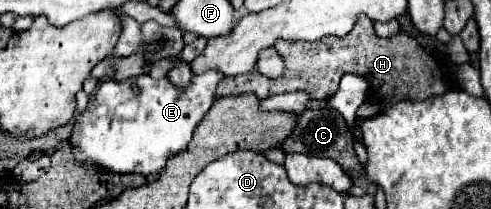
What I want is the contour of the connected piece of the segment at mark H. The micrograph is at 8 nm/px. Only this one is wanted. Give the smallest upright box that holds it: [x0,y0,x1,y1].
[217,16,449,112]

